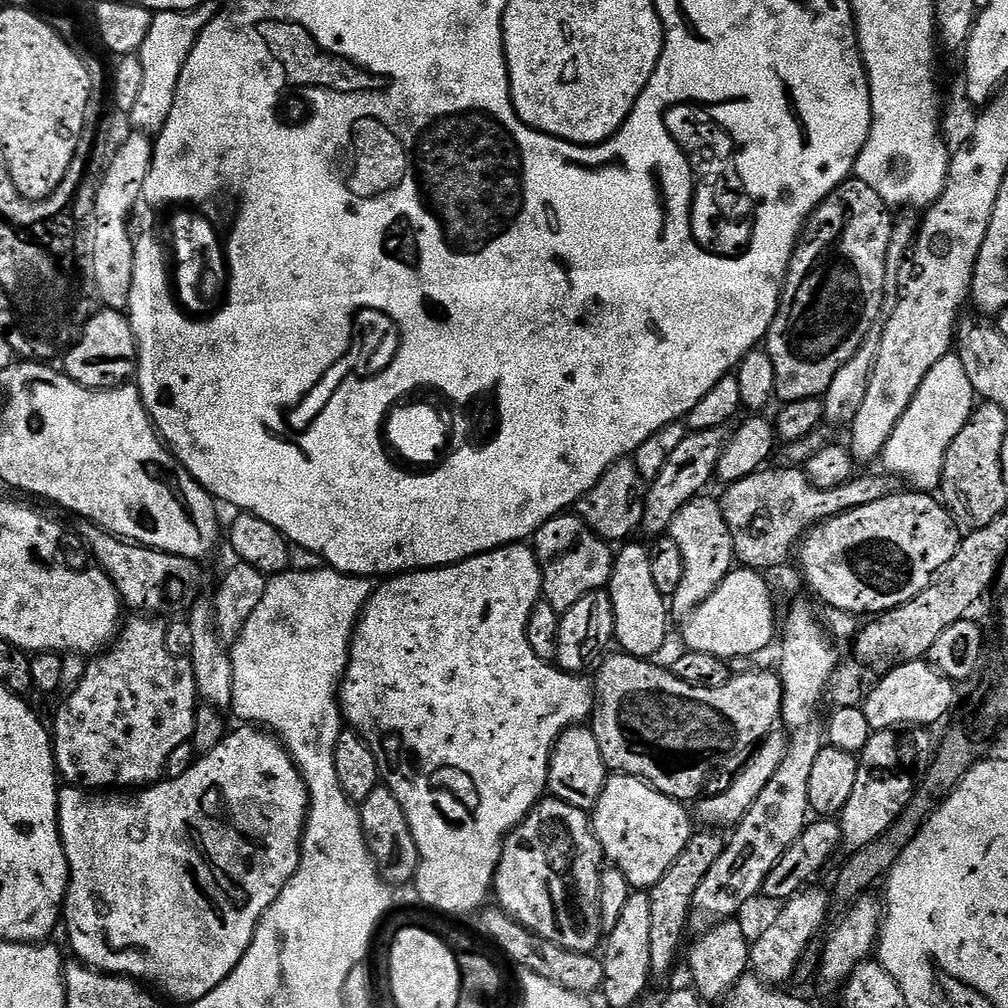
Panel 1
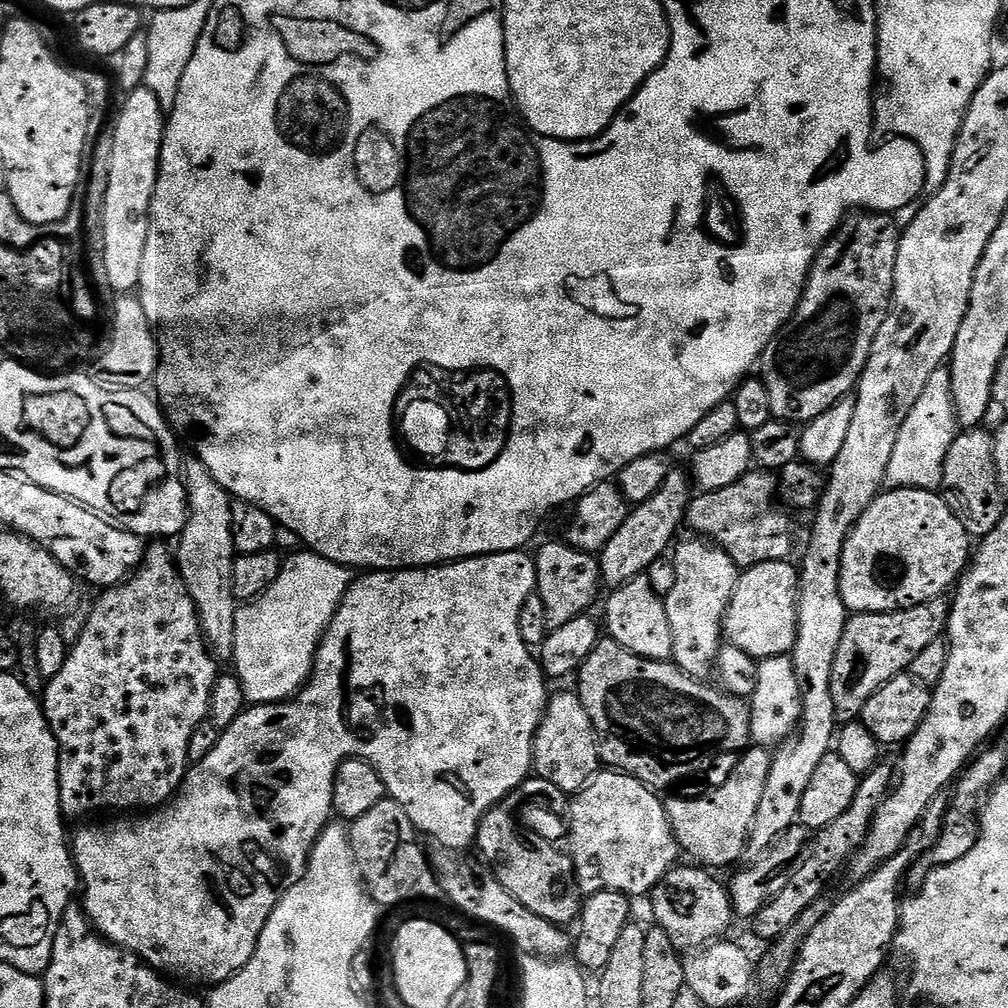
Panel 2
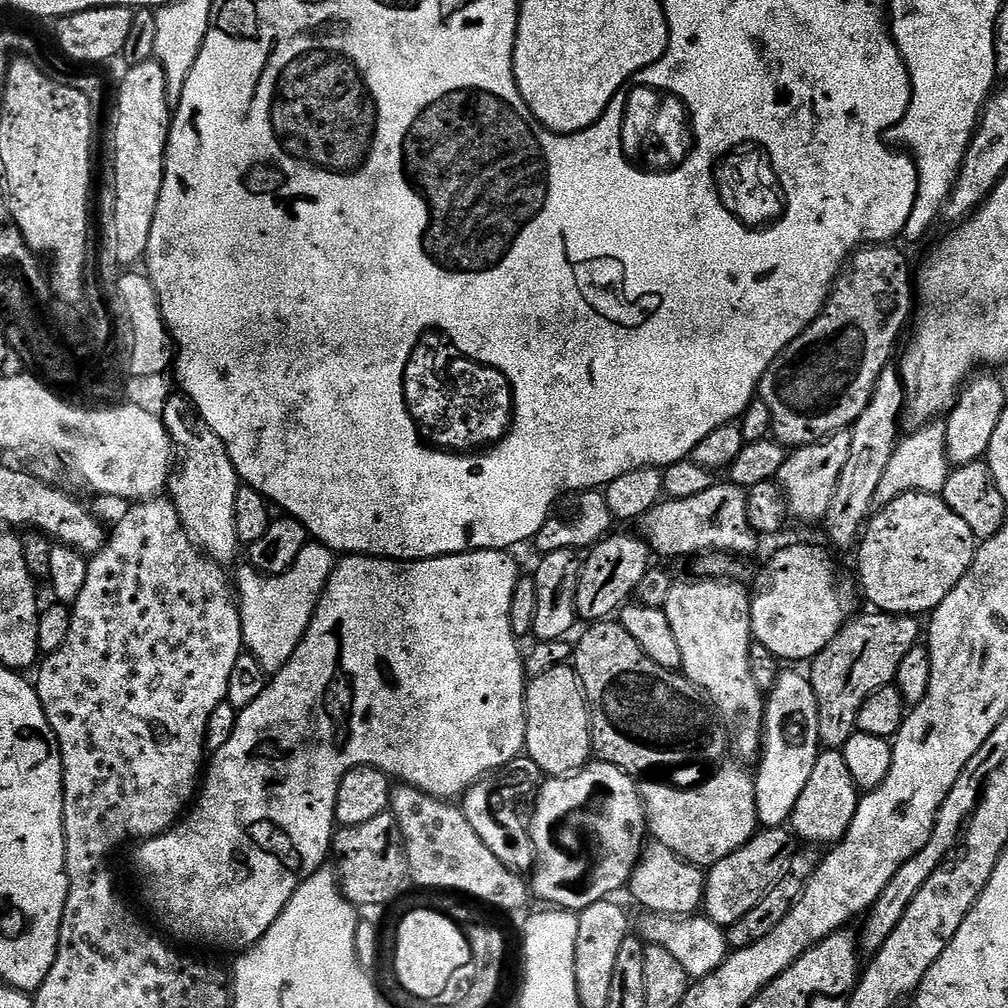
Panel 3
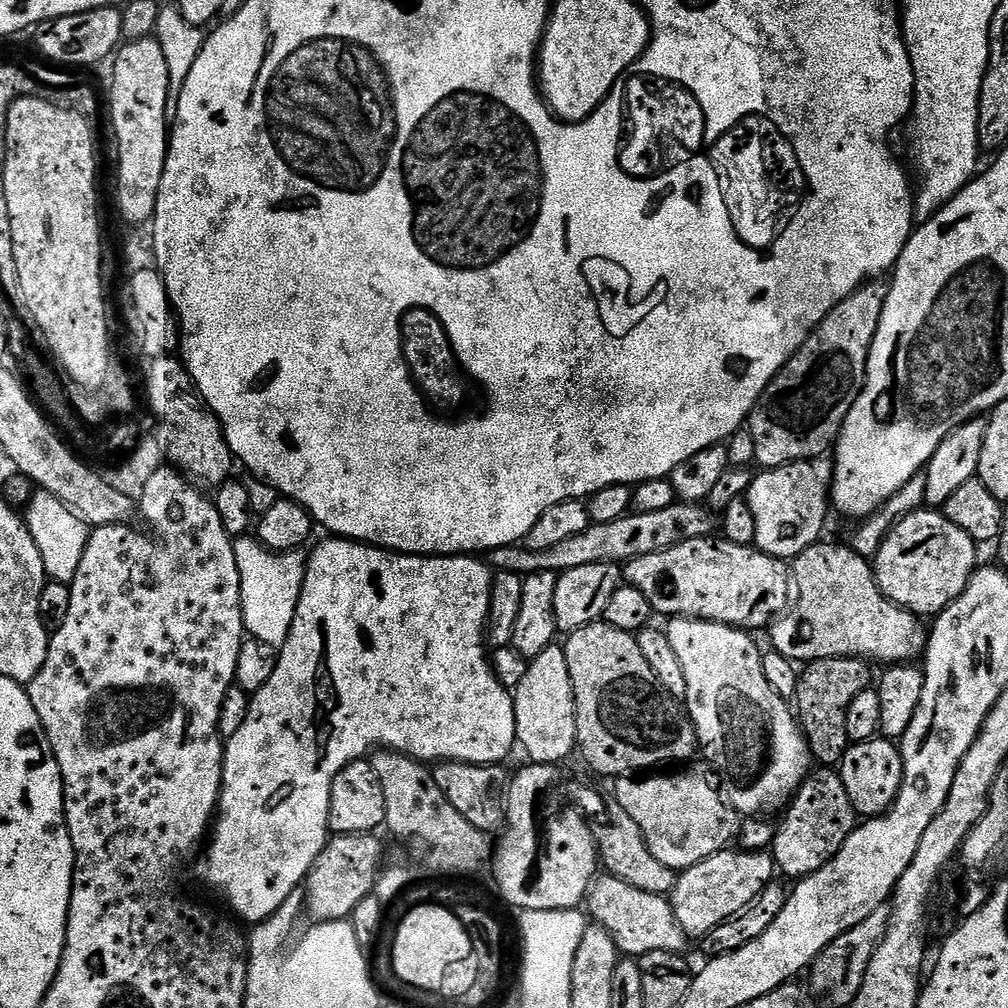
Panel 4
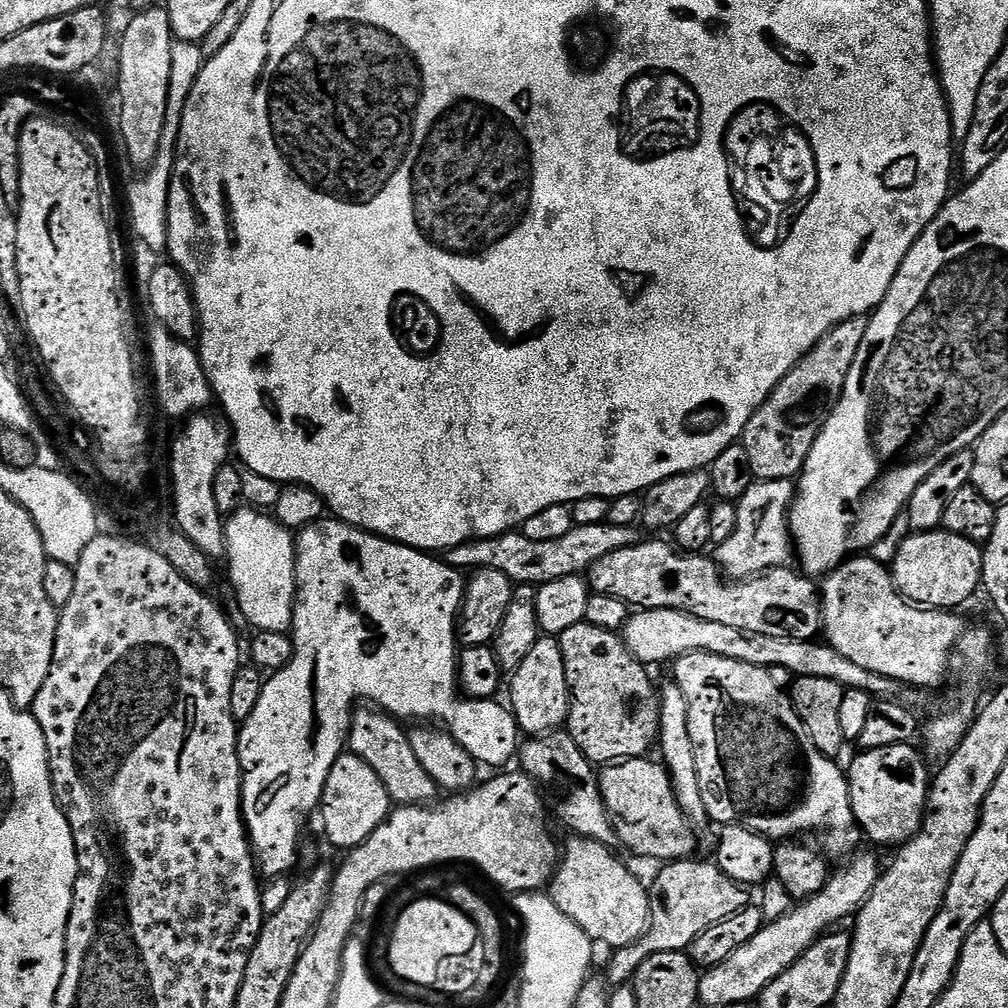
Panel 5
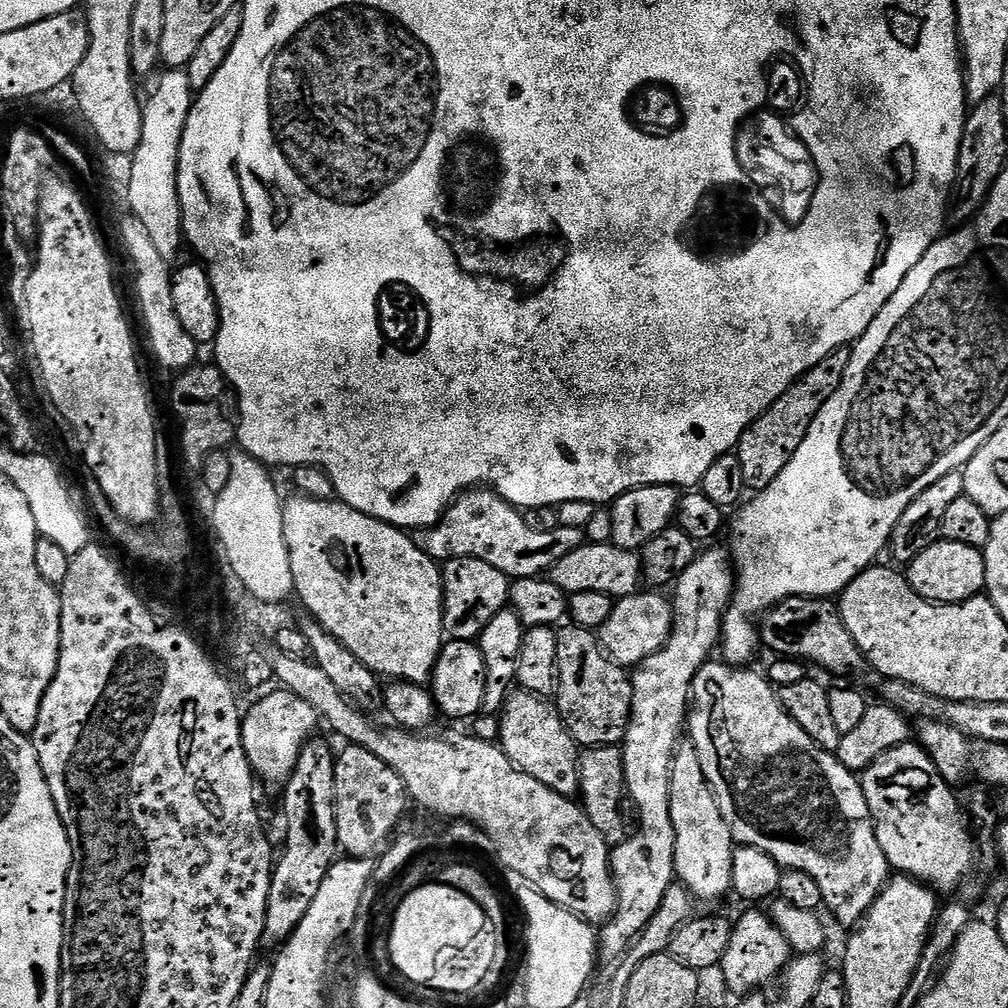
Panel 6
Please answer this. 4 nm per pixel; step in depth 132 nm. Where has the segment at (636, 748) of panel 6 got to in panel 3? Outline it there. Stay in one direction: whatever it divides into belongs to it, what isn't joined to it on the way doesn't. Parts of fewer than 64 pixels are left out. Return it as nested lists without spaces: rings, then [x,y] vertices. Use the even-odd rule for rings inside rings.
[[[851,431],[835,432],[817,444],[789,451],[784,458],[782,470],[778,470],[776,480],[784,492],[784,503],[792,516],[800,520],[823,521],[826,510],[838,486],[838,478],[842,474],[842,466],[846,466],[846,458],[850,458]]]

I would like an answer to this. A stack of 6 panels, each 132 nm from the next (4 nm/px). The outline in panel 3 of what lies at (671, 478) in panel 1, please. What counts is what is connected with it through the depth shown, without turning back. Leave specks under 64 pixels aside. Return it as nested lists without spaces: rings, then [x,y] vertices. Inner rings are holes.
[[[609,534],[583,557],[578,578],[576,615],[584,622],[599,622],[615,617],[625,604],[636,595],[642,574],[650,567],[650,549],[647,544],[632,536]]]

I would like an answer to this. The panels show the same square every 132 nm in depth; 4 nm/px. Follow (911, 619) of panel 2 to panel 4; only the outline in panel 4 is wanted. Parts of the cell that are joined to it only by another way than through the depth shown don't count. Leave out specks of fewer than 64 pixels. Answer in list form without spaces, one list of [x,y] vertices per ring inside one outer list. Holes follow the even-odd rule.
[[[835,656],[813,660],[801,671],[794,711],[817,765],[839,765],[846,754],[850,743],[846,734],[846,710],[850,710],[850,702],[854,702],[854,697],[873,683],[874,672],[872,676],[868,667],[869,661],[859,656]]]

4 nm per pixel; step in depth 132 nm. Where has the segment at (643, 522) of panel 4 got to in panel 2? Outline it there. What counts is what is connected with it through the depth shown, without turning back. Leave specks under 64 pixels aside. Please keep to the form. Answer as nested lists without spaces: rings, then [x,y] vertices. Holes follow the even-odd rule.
[[[763,470],[747,472],[741,480],[734,482],[734,486],[725,486],[722,490],[700,492],[693,495],[688,515],[687,527],[693,528],[695,535],[715,542],[723,552],[730,554],[730,558],[740,569],[753,568],[762,562],[771,560],[788,560],[792,552],[792,520],[783,507],[778,506],[778,480],[773,473]]]

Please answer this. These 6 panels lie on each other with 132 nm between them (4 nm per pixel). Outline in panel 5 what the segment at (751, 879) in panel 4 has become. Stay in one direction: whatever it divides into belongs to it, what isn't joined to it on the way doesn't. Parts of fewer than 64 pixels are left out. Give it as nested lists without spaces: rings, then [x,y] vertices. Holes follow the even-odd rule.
[[[711,859],[674,860],[663,865],[664,868],[650,884],[652,901],[652,917],[642,938],[635,940],[630,946],[617,948],[608,960],[606,979],[609,985],[624,986],[635,977],[638,966],[646,962],[654,954],[663,952],[682,952],[702,934],[702,930],[710,930],[718,922],[730,918],[738,910],[748,907],[749,889],[723,873],[718,864]]]

